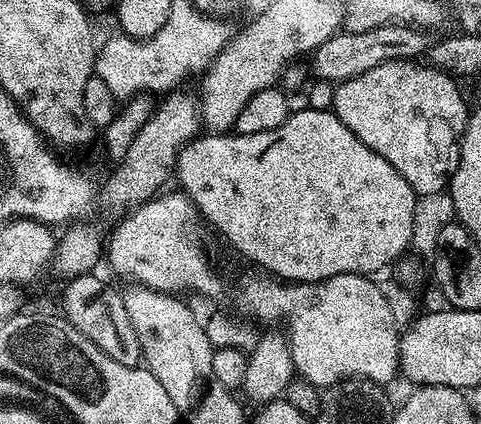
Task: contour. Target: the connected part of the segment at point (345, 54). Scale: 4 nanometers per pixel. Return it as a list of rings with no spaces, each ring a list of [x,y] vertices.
[[[374,28],[371,34],[363,32],[340,31],[329,37],[323,45],[310,53],[311,68],[318,79],[342,82],[357,74],[365,74],[365,70],[373,70],[373,66],[381,66],[390,60],[419,58],[431,47],[433,40],[426,31],[417,28],[406,30],[381,30]]]

